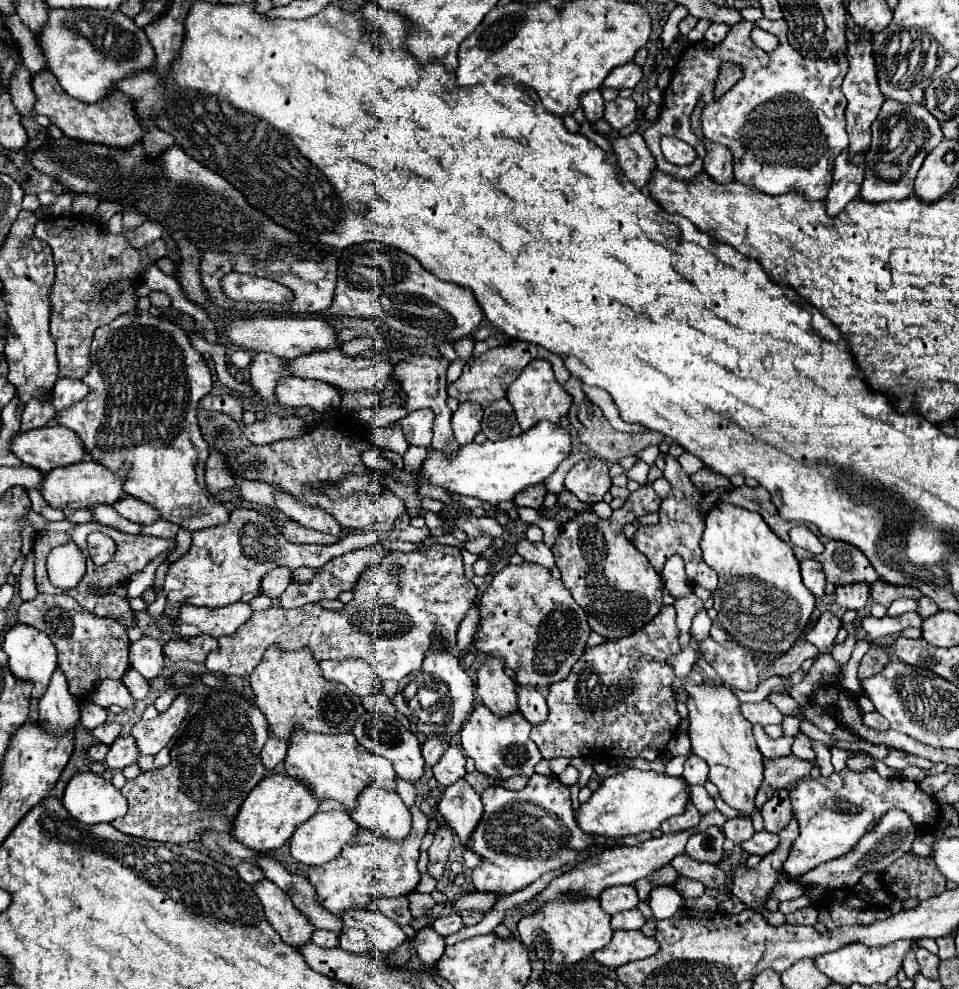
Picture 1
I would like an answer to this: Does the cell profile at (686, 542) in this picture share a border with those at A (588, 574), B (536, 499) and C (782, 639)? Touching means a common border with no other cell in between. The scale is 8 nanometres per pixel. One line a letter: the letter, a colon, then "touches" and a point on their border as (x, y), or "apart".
A: touches (646, 558)
B: apart
C: touches (702, 555)

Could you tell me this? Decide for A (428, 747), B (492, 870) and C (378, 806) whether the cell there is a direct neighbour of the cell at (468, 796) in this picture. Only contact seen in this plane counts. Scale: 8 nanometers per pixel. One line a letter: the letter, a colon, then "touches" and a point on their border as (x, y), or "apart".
A: apart
B: touches (478, 821)
C: apart

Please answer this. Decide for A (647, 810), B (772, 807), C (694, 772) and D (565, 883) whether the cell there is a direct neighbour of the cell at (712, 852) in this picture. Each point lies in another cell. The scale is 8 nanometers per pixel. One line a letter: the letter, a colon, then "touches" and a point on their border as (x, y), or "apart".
A: apart
B: apart
C: apart
D: touches (699, 832)

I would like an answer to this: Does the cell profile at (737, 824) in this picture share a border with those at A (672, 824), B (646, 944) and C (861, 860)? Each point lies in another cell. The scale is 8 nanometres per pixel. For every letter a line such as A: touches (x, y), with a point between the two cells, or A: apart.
A: apart
B: apart
C: apart

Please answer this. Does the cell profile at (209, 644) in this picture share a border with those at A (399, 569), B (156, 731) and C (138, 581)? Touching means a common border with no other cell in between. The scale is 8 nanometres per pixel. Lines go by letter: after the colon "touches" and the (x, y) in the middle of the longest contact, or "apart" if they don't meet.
A: touches (213, 650)
B: apart
C: apart

